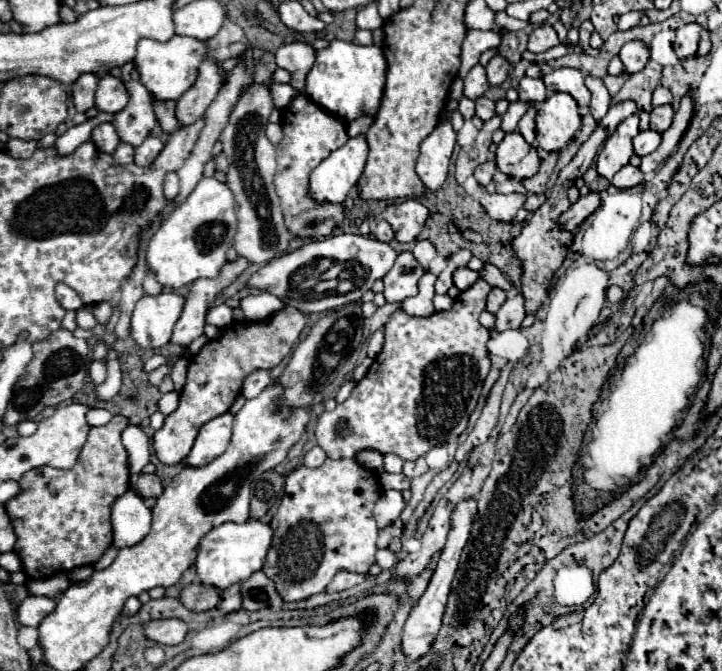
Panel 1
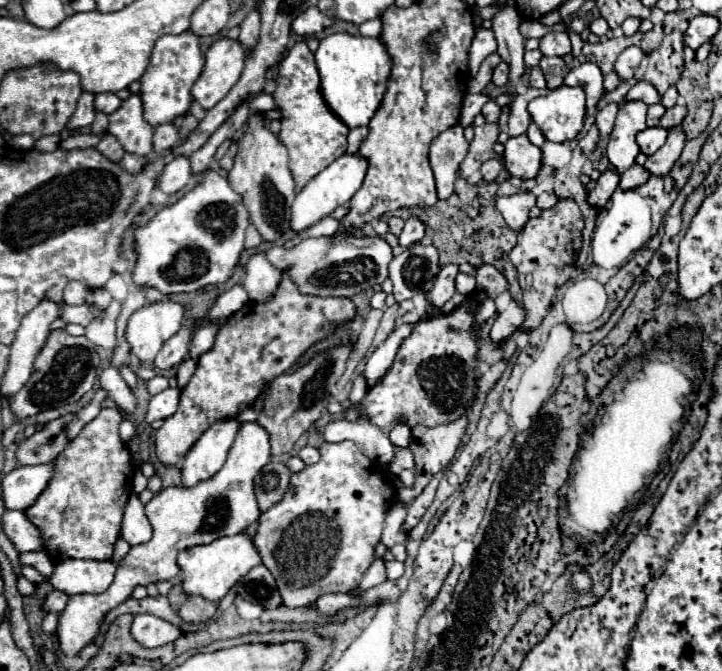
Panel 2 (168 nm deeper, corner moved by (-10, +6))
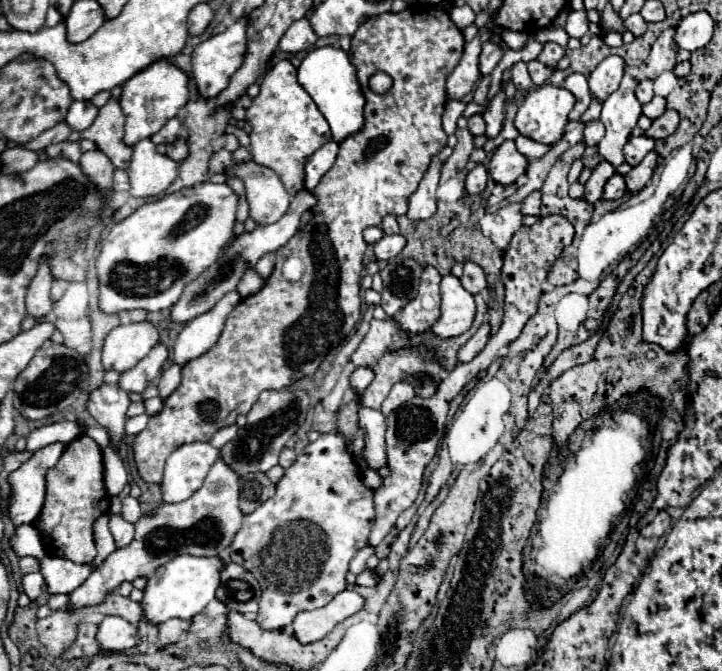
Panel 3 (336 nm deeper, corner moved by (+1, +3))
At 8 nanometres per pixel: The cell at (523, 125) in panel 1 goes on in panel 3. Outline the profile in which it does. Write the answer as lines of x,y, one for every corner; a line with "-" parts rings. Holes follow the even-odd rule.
518,136
516,146
526,158
540,158
540,156
544,156
548,152
548,146
540,144
540,142
534,142
534,140
526,138
526,136

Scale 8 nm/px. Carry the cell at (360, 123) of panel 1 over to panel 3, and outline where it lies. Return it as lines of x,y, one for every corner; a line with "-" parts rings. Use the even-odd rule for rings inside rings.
330,140
328,144
322,144
312,156
308,156
308,164
304,164
304,188
306,190
314,190
316,188
320,178
334,164
336,154
338,154
338,144

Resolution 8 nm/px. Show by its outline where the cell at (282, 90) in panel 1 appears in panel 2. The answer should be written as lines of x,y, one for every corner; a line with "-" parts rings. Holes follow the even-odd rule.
261,91
259,95
253,97
253,101
251,101
251,113
255,113
255,111
271,111
271,109
275,109
273,95

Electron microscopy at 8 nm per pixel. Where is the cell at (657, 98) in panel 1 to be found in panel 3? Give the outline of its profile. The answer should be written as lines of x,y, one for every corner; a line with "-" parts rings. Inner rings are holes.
654,96
652,102
648,102
648,104
642,106
642,114
648,116
650,120
656,120
658,116
662,116
664,110
666,110
666,100
660,98
660,96

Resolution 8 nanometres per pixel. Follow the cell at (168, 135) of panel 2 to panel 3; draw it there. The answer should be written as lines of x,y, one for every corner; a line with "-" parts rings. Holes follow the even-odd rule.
176,116
176,118
172,118
160,132
156,132
150,140
152,140
154,144
170,144
170,142
178,140
180,134
182,134
182,120

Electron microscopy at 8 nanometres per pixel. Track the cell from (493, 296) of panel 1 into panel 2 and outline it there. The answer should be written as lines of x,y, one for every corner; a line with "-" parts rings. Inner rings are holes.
481,265
477,269
477,289
487,291
489,297
495,299
509,289
509,281
493,265

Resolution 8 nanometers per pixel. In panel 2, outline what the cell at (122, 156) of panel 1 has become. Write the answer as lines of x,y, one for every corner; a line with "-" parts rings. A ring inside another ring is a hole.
125,153
121,165
123,165
129,173
137,173
137,171
143,169
145,161
147,161
147,157
141,157
141,155
135,155
135,153

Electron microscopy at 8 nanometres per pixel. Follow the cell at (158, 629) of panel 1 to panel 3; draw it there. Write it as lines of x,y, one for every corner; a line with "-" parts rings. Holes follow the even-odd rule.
106,616
98,626
96,642
100,644
100,648
110,652
126,650
138,644
138,630
124,618

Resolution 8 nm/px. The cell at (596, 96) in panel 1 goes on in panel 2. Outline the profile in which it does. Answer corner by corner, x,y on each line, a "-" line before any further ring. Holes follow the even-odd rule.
609,103
607,107
603,107
597,113
597,127
599,127
601,133
611,133
613,123
615,123
615,117
617,117
617,109
619,109
617,103

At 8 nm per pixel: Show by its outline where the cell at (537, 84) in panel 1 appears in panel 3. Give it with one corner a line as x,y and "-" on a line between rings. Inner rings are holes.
516,62
516,64
510,68
510,80
514,82
514,86
516,86
518,90
530,90
530,88
532,88
532,80
530,80
530,74
528,74
524,62

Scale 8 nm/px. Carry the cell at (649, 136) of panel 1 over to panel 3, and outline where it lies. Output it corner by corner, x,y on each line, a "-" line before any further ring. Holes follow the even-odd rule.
630,136
626,146
624,146
624,156
626,156
626,162
630,166
638,166
642,162
642,158
654,148
654,140
648,138
648,136

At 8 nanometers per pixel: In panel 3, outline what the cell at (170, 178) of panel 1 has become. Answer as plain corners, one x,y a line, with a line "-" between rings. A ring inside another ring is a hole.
140,140
128,168
130,194
148,198
162,194
178,176
178,164
156,152
152,140

